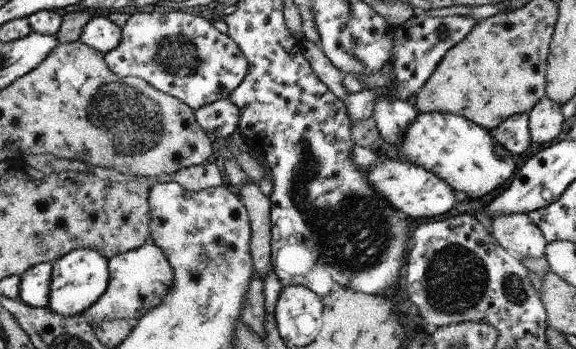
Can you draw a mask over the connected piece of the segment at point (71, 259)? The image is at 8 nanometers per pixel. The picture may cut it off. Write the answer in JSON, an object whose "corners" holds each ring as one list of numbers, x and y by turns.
{"corners":[[77,249,57,259,53,263,51,296,47,308,62,317,83,316,108,286,109,262,97,249]]}

